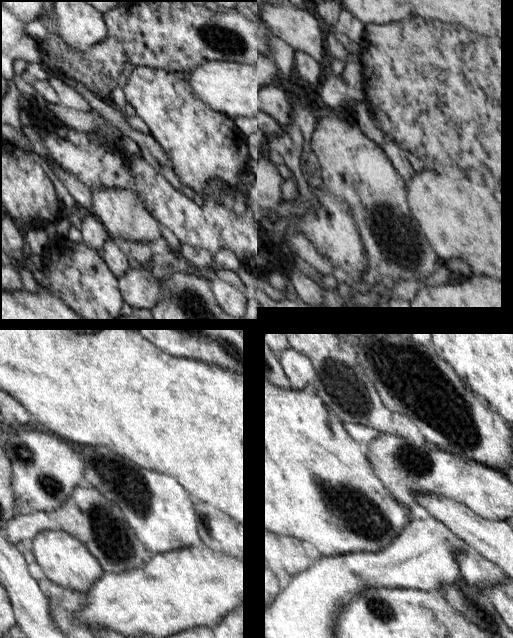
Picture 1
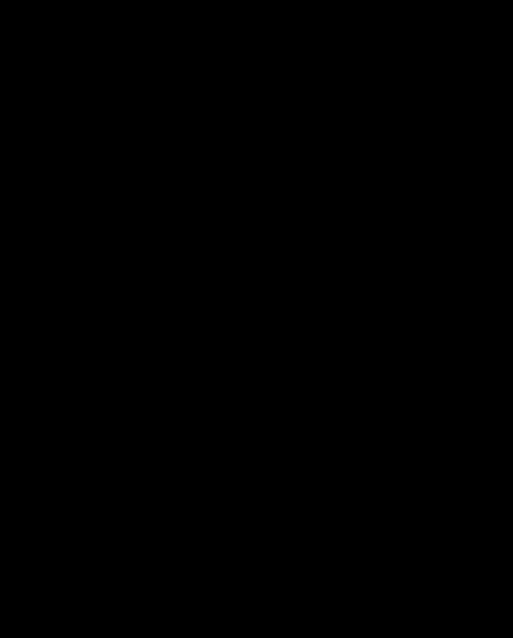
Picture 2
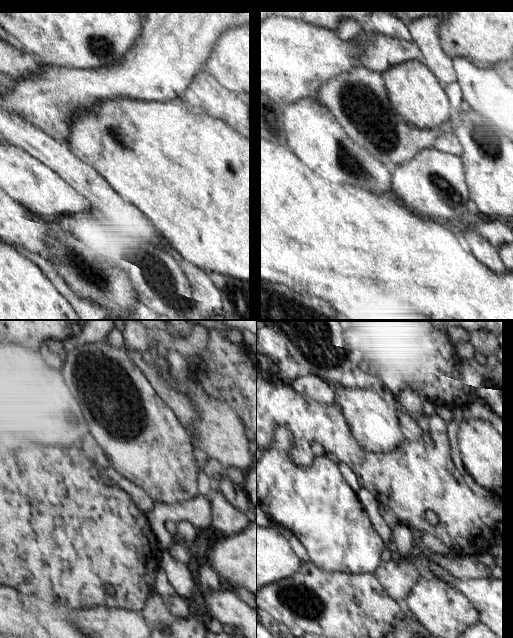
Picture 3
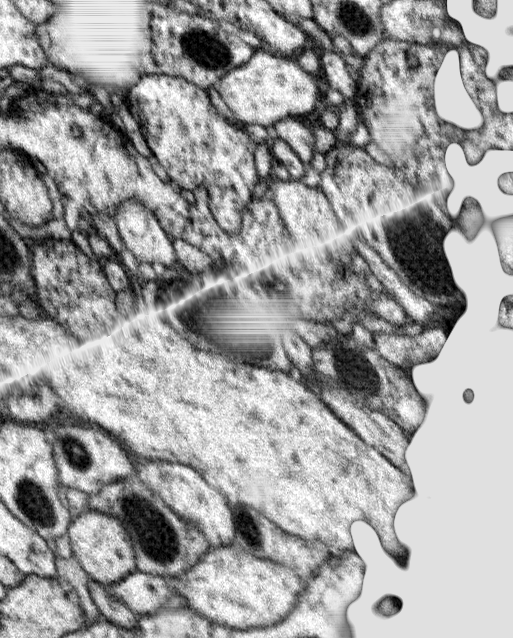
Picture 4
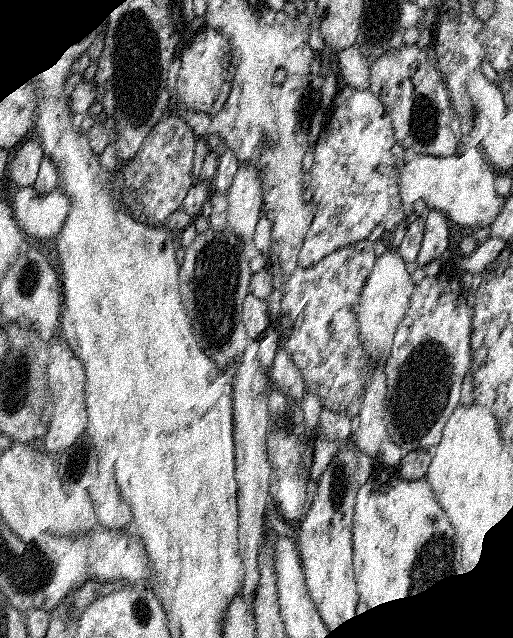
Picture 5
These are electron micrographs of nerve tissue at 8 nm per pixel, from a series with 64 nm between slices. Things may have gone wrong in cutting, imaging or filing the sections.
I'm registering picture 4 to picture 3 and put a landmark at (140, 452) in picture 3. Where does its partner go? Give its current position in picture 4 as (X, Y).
(376, 196)

